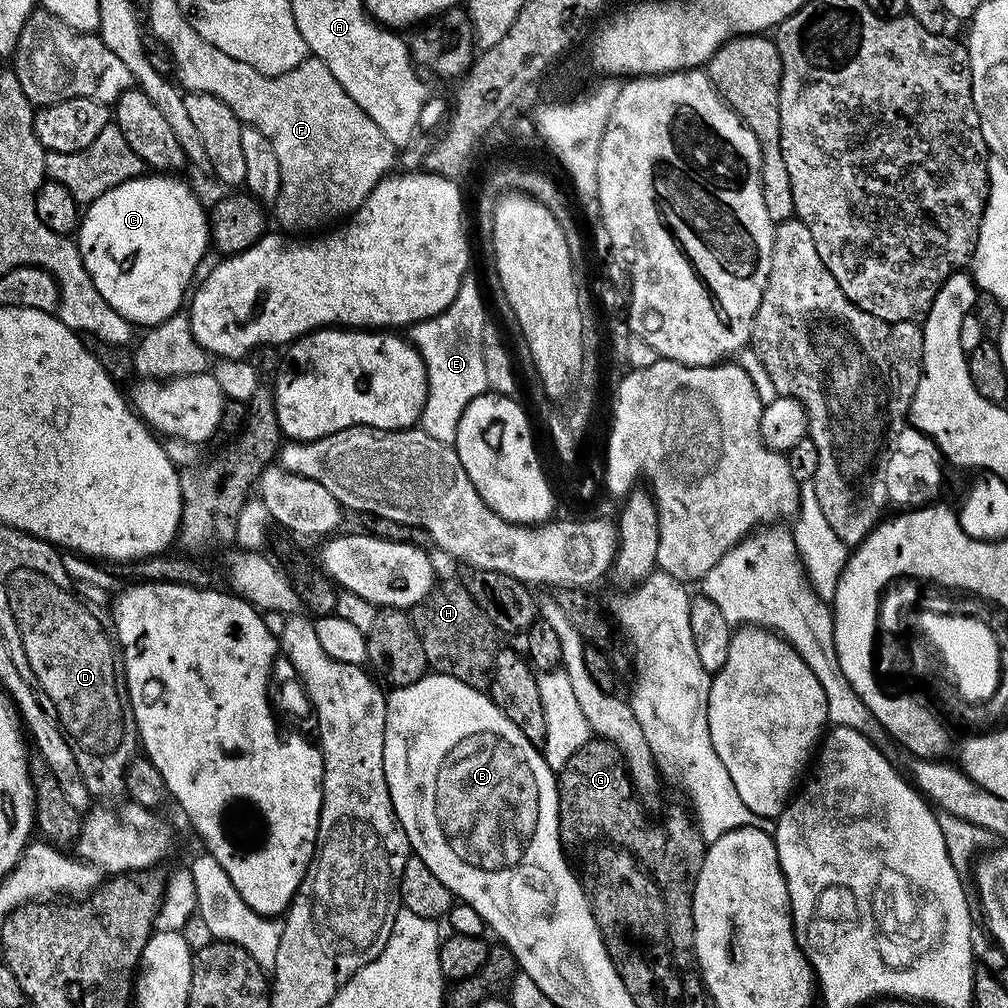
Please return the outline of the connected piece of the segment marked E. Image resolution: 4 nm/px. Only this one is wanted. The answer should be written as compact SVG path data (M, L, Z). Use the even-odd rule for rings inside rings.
M469 274L464 277L462 286L458 286L458 294L442 314L434 318L426 318L422 322L407 329L407 339L418 350L422 362L426 366L428 379L428 397L420 415L418 426L430 438L443 444L455 445L458 438L458 422L462 422L462 414L466 406L474 398L489 391L486 382L486 362L482 362L482 346L484 345L484 300L480 297L480 284Z

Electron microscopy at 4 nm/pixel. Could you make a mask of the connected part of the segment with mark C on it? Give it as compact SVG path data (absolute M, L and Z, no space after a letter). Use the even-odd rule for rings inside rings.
M145 174L122 182L87 205L78 224L82 262L86 262L86 270L90 270L94 286L98 286L98 294L133 326L151 326L181 311L197 279L196 267L210 252L209 213L200 205L191 186L176 176L179 175Z

